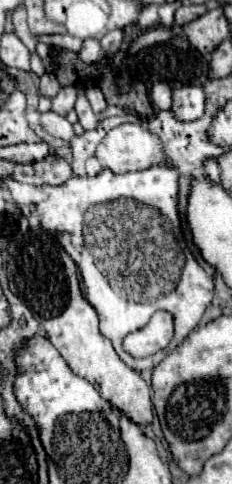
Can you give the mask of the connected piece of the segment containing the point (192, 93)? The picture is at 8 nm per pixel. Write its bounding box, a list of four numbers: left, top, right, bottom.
[172,85,204,121]

